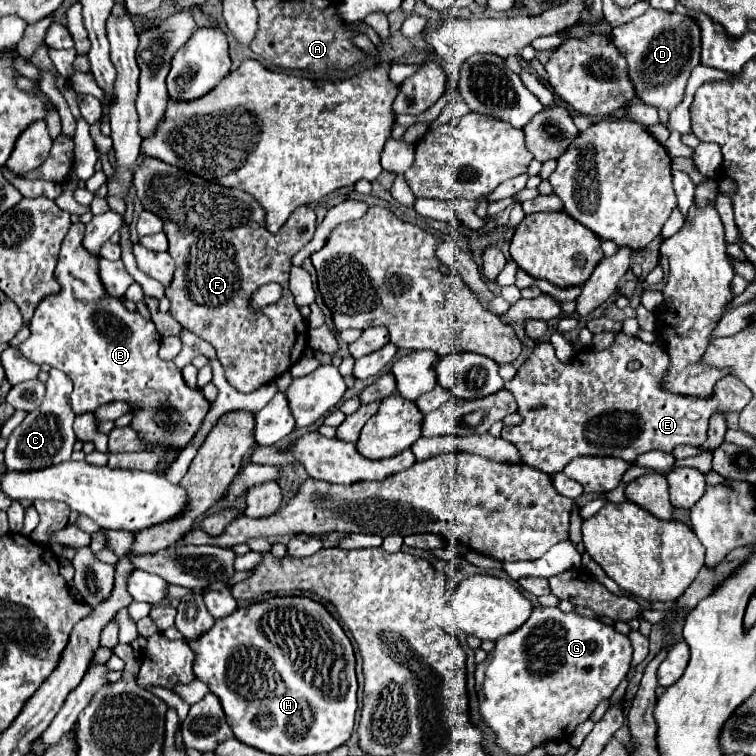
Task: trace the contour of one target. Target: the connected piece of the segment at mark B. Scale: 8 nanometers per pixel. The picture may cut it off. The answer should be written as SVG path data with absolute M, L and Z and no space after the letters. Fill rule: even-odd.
M72 224L54 270L60 292L46 296L36 306L30 338L18 348L34 364L48 364L70 376L74 382L72 410L76 416L118 400L130 404L134 408L130 426L144 444L152 446L150 452L162 458L156 474L164 476L200 430L210 402L200 390L184 382L174 362L158 358L160 334L154 322L142 318L138 312L126 310L122 300L106 296L98 278L98 258L84 250L82 236L84 224Z

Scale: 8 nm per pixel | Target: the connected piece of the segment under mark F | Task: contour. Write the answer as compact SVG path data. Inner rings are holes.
M146 156L136 168L136 196L142 206L164 222L164 232L170 240L170 256L176 262L174 278L166 288L166 296L172 302L170 314L190 332L210 342L216 350L218 360L226 370L226 380L238 392L254 392L266 382L288 372L294 362L300 360L308 342L308 326L298 312L292 292L288 290L288 272L292 266L292 256L302 250L316 232L316 216L308 206L300 206L292 212L292 222L286 222L278 234L270 234L264 226L264 216L260 218L260 204L246 192L224 188L214 182L206 182L190 172L184 172L172 164ZM268 282L278 282L282 286L282 298L264 308L252 310L248 306L248 296L252 296L260 286Z

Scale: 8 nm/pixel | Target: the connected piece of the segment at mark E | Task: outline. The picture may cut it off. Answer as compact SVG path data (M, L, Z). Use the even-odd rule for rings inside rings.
M622 332L616 334L616 340L606 350L582 350L570 362L560 362L554 354L554 346L550 342L538 342L526 362L518 368L516 376L506 382L506 390L510 390L518 404L518 414L524 418L518 426L502 428L502 438L512 442L524 464L530 464L550 476L564 470L564 466L576 456L616 456L626 462L634 462L640 454L650 450L672 452L680 444L702 446L708 438L708 418L714 412L740 412L752 398L748 386L736 376L724 376L716 382L714 394L706 398L696 396L678 396L668 392L662 382L668 376L670 356L658 344L646 344L636 336L626 336ZM632 360L640 362L638 370L630 370L628 364Z

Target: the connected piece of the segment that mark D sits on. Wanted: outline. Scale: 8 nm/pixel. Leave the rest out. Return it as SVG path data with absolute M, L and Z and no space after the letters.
M650 8L646 14L616 26L612 42L626 58L628 76L644 104L672 112L684 100L690 70L700 64L700 30L690 16Z

